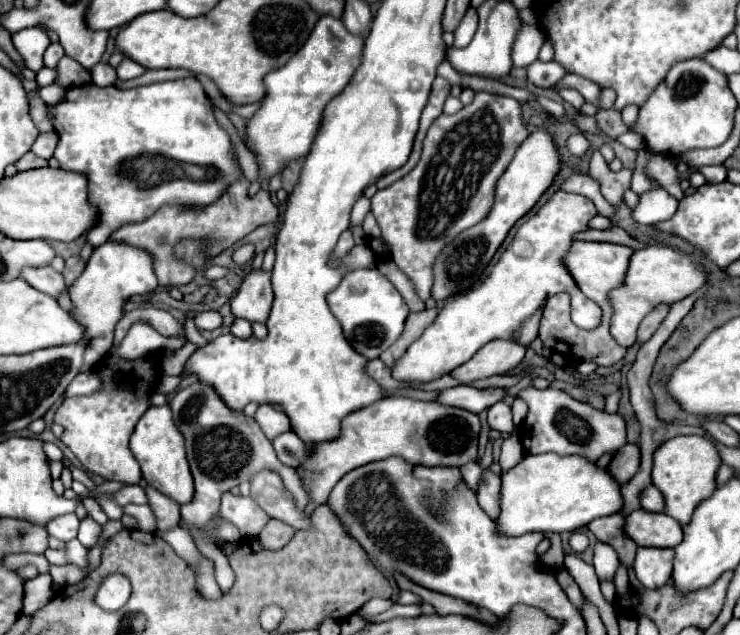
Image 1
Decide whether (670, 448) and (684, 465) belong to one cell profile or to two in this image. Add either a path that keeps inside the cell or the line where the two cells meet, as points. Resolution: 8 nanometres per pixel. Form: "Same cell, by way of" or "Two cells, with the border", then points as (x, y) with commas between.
Same cell, by way of (682, 454)

